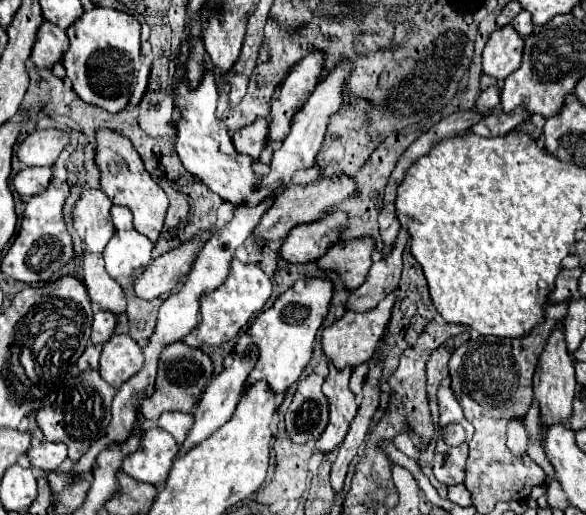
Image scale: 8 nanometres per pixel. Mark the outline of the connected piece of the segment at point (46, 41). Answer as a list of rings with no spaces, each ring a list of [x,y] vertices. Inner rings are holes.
[[[44,21],[40,25],[40,35],[36,35],[36,43],[32,47],[32,63],[36,67],[52,67],[62,59],[62,53],[68,49],[66,33],[54,23]]]

